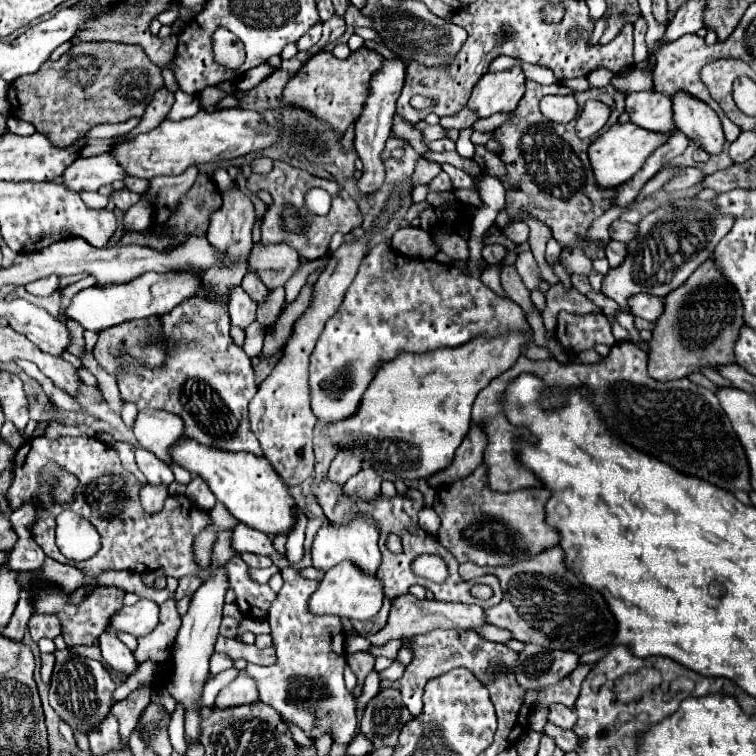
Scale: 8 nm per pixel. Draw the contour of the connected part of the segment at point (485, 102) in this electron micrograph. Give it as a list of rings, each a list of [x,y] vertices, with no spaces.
[[[519,66],[503,72],[487,72],[475,84],[467,104],[477,110],[479,118],[487,118],[495,112],[511,112],[525,92],[525,80],[527,78]]]

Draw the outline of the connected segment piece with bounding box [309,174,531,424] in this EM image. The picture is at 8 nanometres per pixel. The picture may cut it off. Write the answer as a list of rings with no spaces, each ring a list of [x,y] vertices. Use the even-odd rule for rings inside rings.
[[[485,174],[483,180],[479,182],[479,196],[483,200],[483,206],[471,220],[471,232],[467,240],[469,242],[467,272],[455,266],[439,264],[435,260],[409,260],[401,256],[397,250],[393,250],[391,246],[387,246],[385,242],[369,250],[369,254],[361,262],[361,268],[353,284],[345,292],[343,304],[327,320],[325,330],[321,332],[317,346],[311,354],[311,368],[309,368],[311,408],[321,424],[351,416],[357,410],[357,400],[361,400],[361,392],[365,392],[369,380],[373,380],[373,372],[377,372],[381,364],[393,360],[393,356],[397,356],[399,352],[425,354],[439,348],[463,346],[477,336],[499,338],[507,332],[523,332],[527,336],[531,332],[521,306],[509,298],[497,296],[491,288],[487,288],[481,282],[481,266],[485,262],[481,256],[481,250],[485,246],[483,236],[493,226],[499,210],[505,206],[505,188],[497,178]]]

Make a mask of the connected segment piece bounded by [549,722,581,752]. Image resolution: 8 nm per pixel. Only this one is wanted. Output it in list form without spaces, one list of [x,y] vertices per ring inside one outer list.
[[[549,722],[549,736],[553,736],[555,744],[557,744],[563,752],[577,752],[577,748],[579,748],[579,744],[581,744],[581,740],[579,740],[579,736],[577,736],[575,732],[571,732],[571,730],[561,730],[561,728],[553,726],[551,722]]]

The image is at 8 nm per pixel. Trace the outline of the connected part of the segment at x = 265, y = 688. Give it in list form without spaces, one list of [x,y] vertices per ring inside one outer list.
[[[293,566],[281,570],[285,580],[277,600],[269,608],[267,622],[271,626],[277,664],[259,668],[247,664],[245,672],[257,682],[259,700],[273,706],[287,722],[299,726],[311,740],[325,734],[337,744],[347,744],[355,736],[355,696],[345,690],[343,670],[347,666],[345,632],[337,616],[313,616],[307,608],[309,596],[317,582],[305,580]]]

